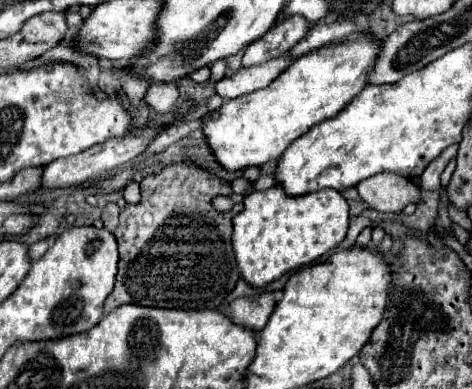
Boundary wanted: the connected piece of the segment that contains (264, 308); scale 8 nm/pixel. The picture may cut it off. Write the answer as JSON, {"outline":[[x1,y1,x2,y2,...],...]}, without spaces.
{"outline":[[262,292,262,294,250,296,250,298,236,298,232,302,230,318,232,318,232,322,258,332,266,326,274,308,276,308,274,292]]}

